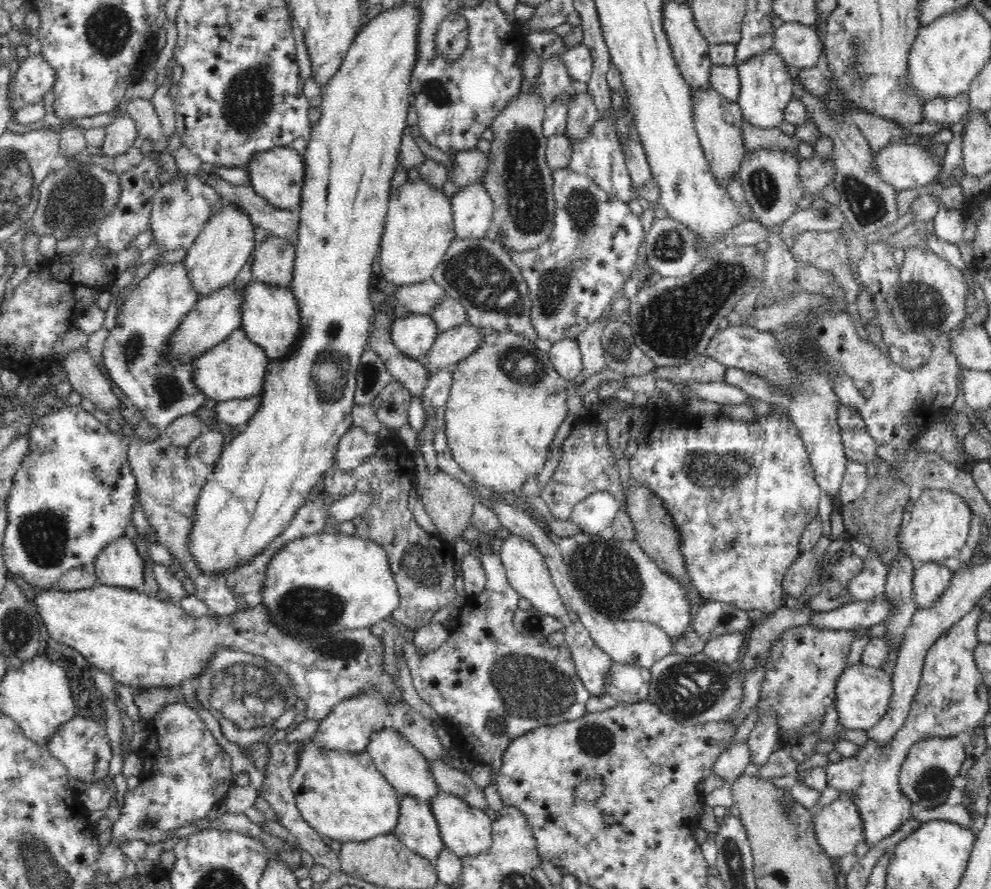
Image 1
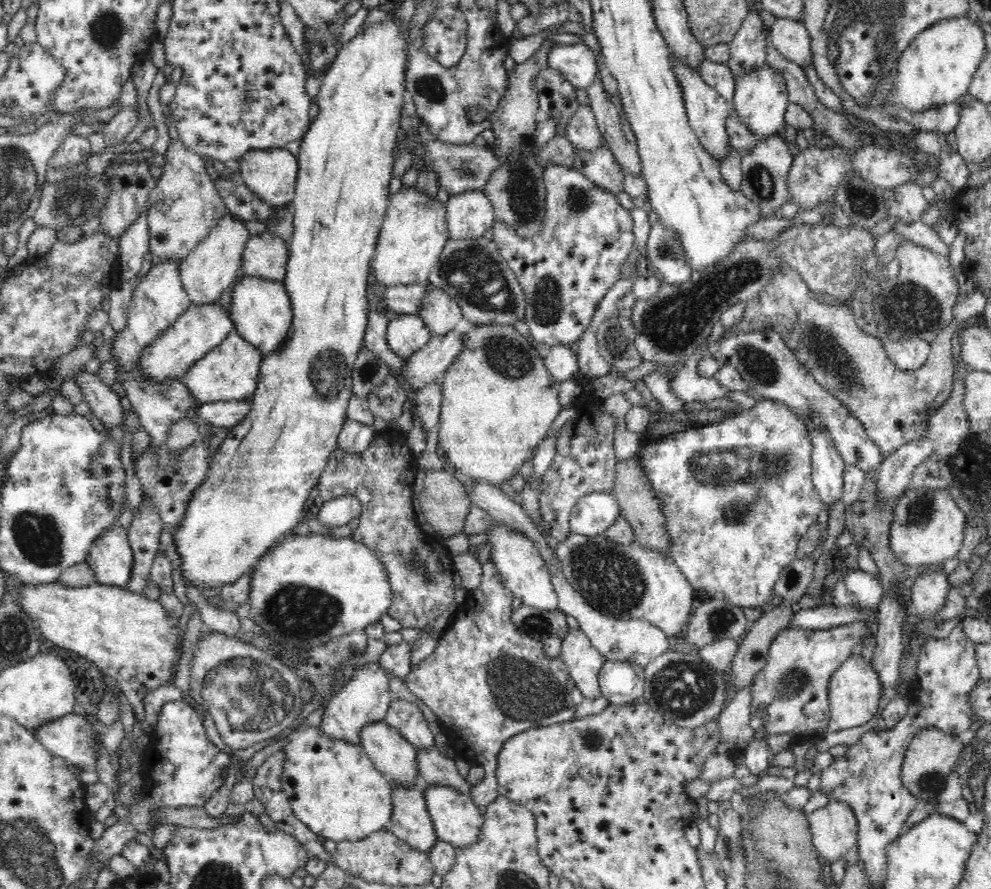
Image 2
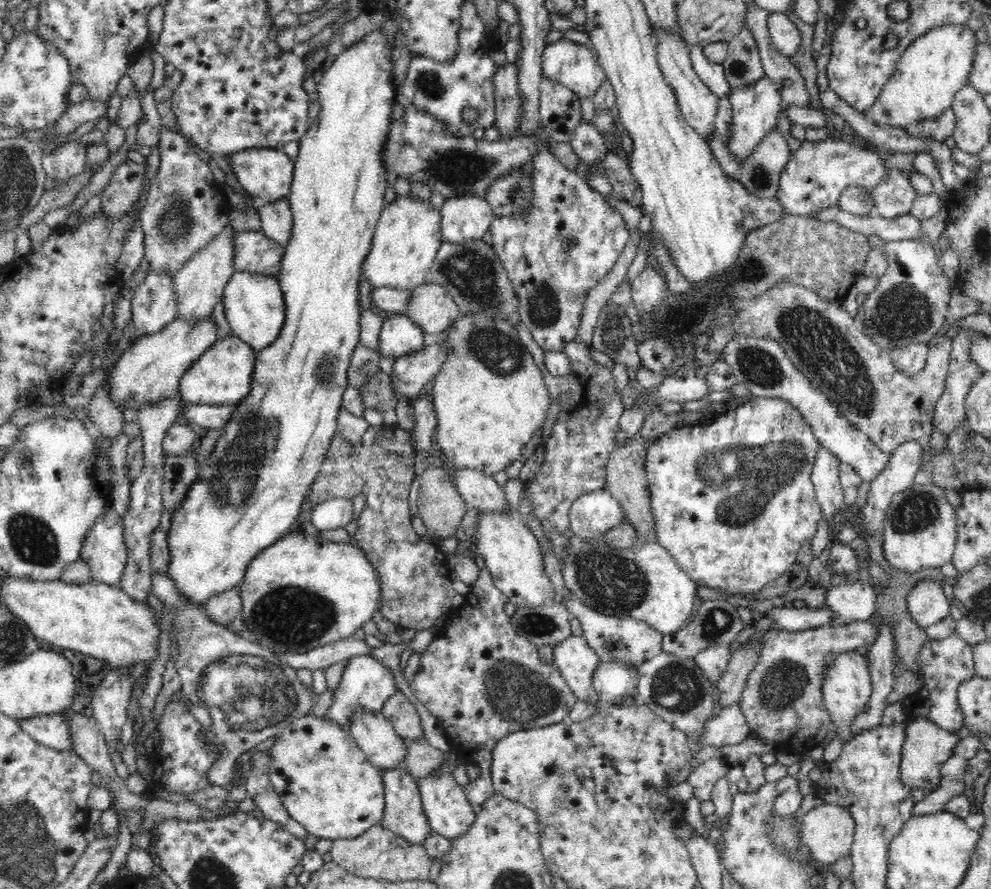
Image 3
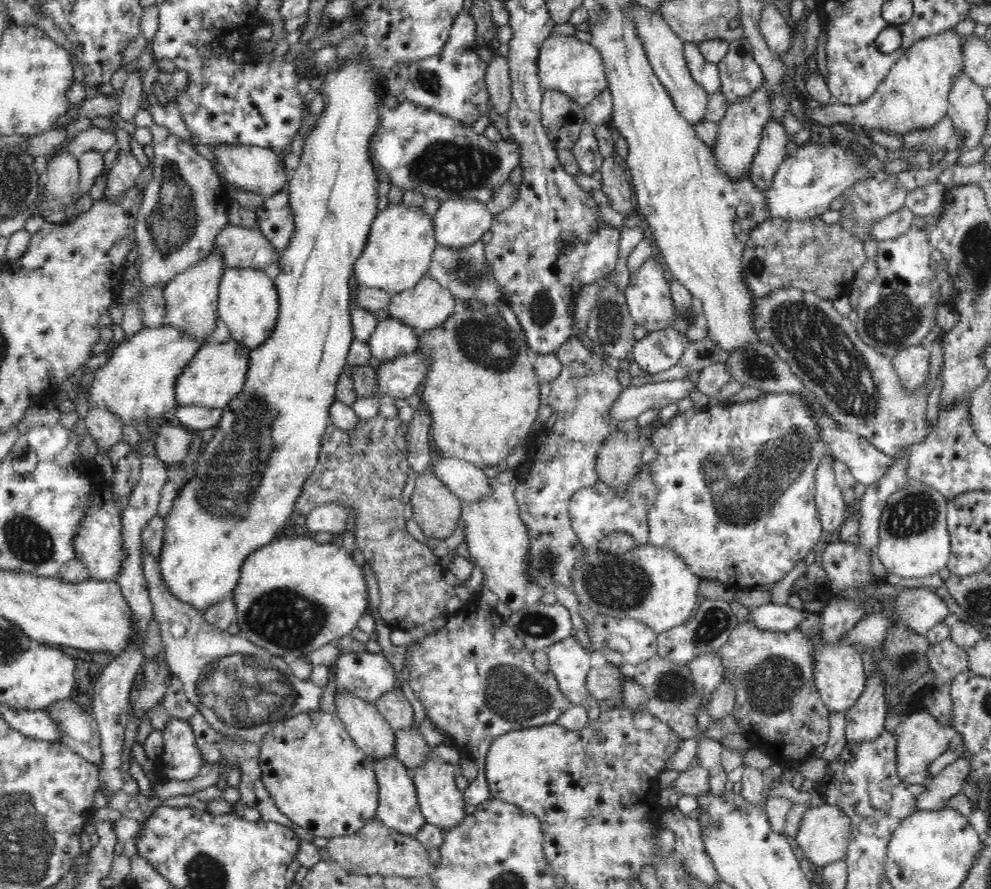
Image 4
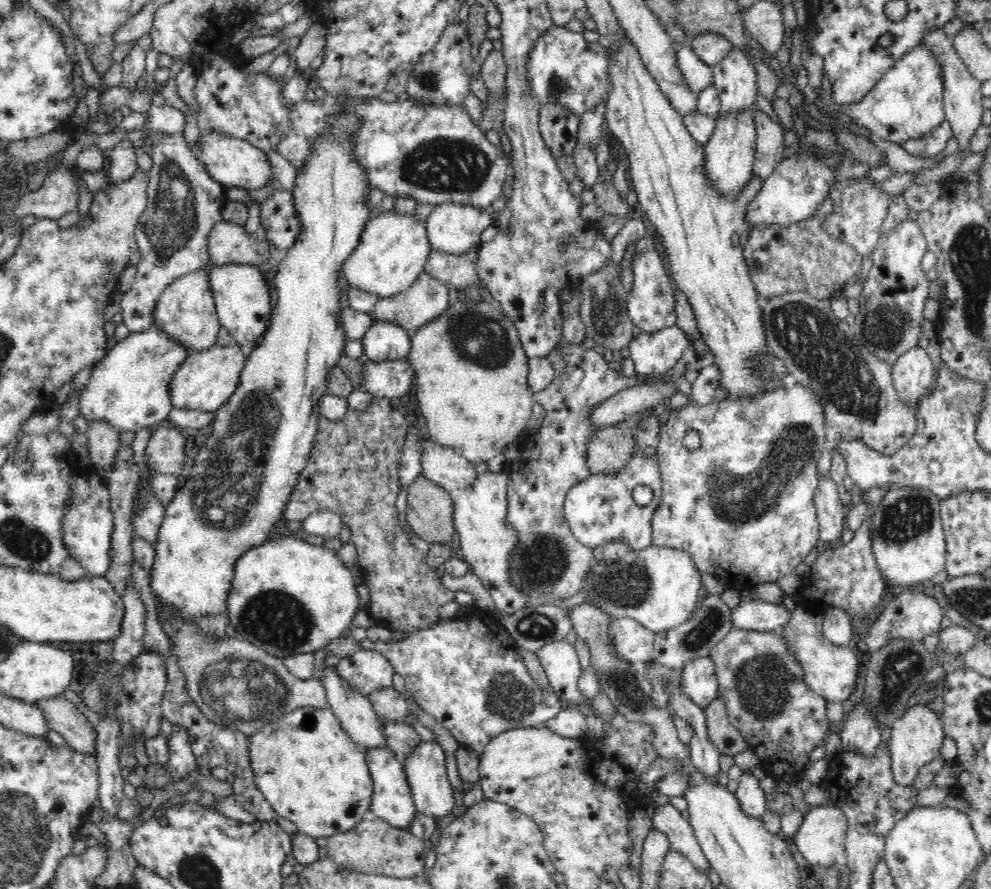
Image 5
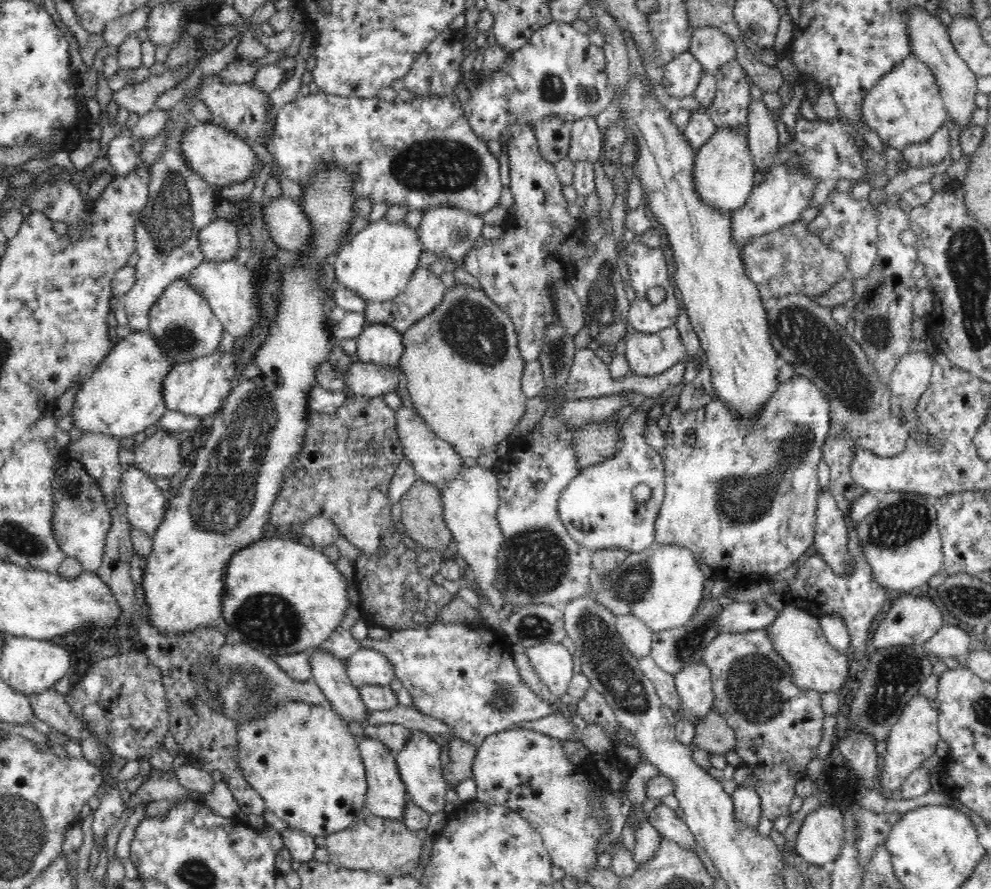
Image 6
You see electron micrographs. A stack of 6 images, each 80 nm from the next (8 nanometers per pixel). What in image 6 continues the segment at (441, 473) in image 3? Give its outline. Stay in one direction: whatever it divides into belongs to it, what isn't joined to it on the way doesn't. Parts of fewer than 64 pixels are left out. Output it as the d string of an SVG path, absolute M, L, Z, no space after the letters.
M417 478L400 501L401 522L408 537L423 551L442 553L448 548L453 537L443 519L443 502L436 485Z

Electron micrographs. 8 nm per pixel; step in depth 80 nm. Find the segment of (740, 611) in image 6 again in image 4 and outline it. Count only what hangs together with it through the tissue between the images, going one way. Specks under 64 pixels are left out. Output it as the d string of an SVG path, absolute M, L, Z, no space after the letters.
M768 602L748 608L747 622L772 632L788 632L799 627L806 614L805 609L798 611L788 604Z

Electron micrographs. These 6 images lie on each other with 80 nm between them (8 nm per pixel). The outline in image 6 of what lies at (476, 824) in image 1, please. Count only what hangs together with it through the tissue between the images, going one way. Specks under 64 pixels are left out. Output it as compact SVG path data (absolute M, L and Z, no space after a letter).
M418 729L412 731L410 740L406 742L404 748L395 757L402 783L406 786L408 797L411 802L416 804L416 807L422 808L422 811L428 812L430 815L444 812L448 784L444 781L444 775L442 775L442 762L440 761L442 750L434 742L432 735Z

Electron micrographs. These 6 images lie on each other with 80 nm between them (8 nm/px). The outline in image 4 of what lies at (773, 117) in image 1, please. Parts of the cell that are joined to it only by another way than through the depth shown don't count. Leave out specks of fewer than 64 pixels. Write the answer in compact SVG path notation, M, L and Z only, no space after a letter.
M765 81L754 94L744 100L736 100L727 108L718 125L718 134L711 148L718 168L732 181L746 177L754 156L760 146L763 130L772 120L769 84Z

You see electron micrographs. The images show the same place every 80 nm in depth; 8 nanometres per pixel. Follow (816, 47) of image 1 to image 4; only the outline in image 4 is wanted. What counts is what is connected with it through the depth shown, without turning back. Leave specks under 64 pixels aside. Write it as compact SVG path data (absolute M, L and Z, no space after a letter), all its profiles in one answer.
M766 2L762 7L759 29L766 44L776 55L787 52L791 47L793 40L790 37L790 26L774 4Z

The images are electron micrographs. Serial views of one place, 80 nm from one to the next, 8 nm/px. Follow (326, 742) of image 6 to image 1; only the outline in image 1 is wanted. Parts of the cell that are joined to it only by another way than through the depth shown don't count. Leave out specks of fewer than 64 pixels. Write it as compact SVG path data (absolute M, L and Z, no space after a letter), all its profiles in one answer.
M312 738L304 740L304 742L302 742L302 750L298 752L298 768L296 768L296 772L292 774L292 778L290 778L290 791L292 791L292 795L294 795L296 807L298 808L298 811L300 811L302 819L310 825L311 828L314 828L314 831L318 833L318 835L331 838L332 840L338 840L340 843L361 843L370 840L370 838L374 836L390 834L392 833L392 830L398 826L398 818L400 818L399 795L388 781L386 781L386 778L378 771L378 768L374 765L373 759L366 752L360 752L360 754L351 754L350 752L331 752L330 750L318 748Z

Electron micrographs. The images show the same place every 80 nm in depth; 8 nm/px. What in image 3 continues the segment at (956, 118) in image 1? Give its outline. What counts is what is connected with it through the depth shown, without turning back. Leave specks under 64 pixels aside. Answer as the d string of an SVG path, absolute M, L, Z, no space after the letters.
M949 107L937 119L928 118L922 122L914 122L914 124L908 124L905 129L910 136L944 142L953 136L956 123L954 111Z

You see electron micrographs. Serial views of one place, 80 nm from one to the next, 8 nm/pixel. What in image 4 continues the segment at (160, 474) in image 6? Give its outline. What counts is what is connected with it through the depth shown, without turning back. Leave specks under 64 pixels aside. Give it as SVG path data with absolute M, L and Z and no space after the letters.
M174 422L162 425L157 432L155 451L168 468L172 462L182 463L190 450L191 433Z

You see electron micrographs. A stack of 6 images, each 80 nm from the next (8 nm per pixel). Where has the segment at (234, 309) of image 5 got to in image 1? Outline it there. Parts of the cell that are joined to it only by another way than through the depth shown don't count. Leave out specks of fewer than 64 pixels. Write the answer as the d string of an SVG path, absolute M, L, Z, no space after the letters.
M256 280L250 281L244 290L242 304L242 329L250 341L266 351L269 360L287 357L300 340L302 321L298 311L298 301L289 288L272 286Z

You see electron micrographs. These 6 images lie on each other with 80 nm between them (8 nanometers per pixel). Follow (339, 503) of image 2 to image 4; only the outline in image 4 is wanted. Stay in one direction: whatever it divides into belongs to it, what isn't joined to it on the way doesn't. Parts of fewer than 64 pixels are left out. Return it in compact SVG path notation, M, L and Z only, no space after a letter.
M337 502L322 504L309 512L306 526L314 535L317 532L330 532L336 535L345 530L349 513L350 511Z

